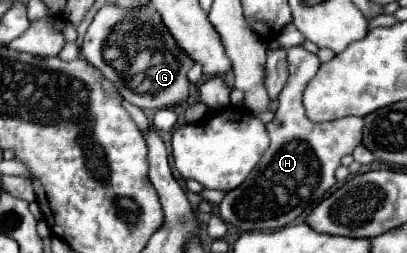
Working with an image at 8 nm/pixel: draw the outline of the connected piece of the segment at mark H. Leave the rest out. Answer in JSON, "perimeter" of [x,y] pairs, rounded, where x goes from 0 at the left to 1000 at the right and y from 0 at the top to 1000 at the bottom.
{"perimeter":[[[715,182],[705,221],[710,316],[686,372],[676,466],[656,490],[666,577],[617,696],[587,743],[558,759],[538,806],[543,870],[587,909],[686,909],[725,877],[754,822],[784,806],[779,791],[789,791],[823,727],[823,672],[833,664],[838,625],[867,609],[877,569],[887,569],[892,466],[848,458],[818,482],[774,490],[749,458],[740,379],[754,324],[779,292],[789,245],[779,213],[754,206],[744,182]]]}

